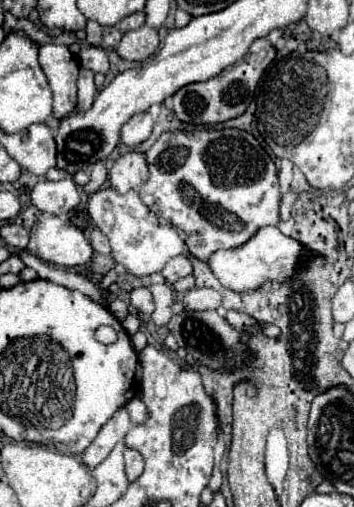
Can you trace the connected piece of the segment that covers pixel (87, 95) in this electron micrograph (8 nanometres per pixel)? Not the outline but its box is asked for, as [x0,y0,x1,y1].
[78,69,96,111]

